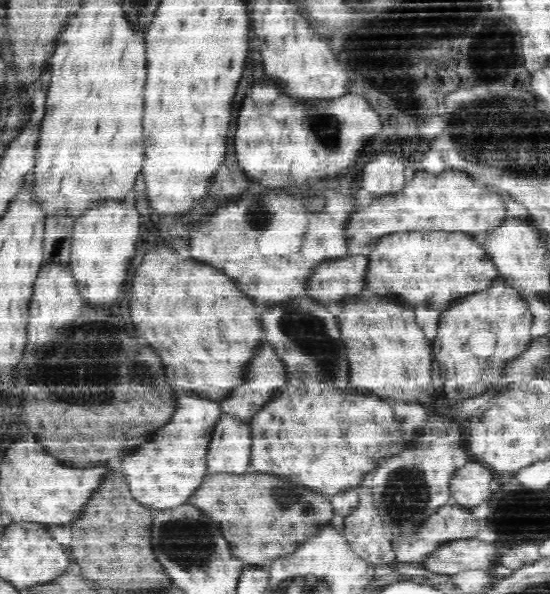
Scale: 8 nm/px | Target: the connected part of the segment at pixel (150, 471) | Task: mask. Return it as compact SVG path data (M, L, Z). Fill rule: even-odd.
M196 395L178 396L177 402L174 416L166 426L156 431L156 438L122 460L122 472L126 474L132 496L140 504L158 510L186 504L196 488L204 482L208 474L208 449L213 441L215 428L224 415L220 410L220 401Z

